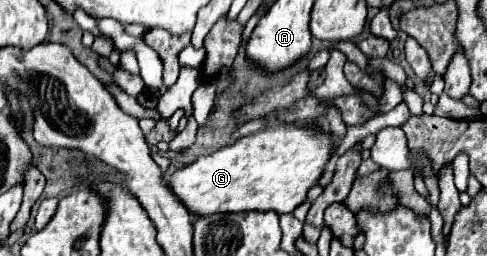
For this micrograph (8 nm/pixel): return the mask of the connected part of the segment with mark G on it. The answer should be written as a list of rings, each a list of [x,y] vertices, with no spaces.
[[[273,123],[271,127],[247,135],[211,155],[199,157],[187,167],[175,171],[165,185],[197,217],[241,211],[293,213],[307,199],[307,191],[317,185],[331,157],[331,141],[323,129],[307,129],[291,123]]]

